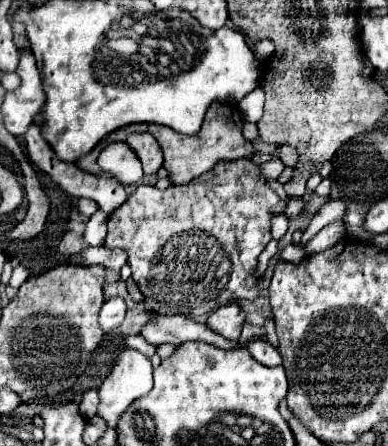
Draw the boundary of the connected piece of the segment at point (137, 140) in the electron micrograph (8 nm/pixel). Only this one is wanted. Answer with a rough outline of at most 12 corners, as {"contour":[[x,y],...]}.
{"contour":[[151,133],[129,135],[145,175],[157,173],[163,153]]}

